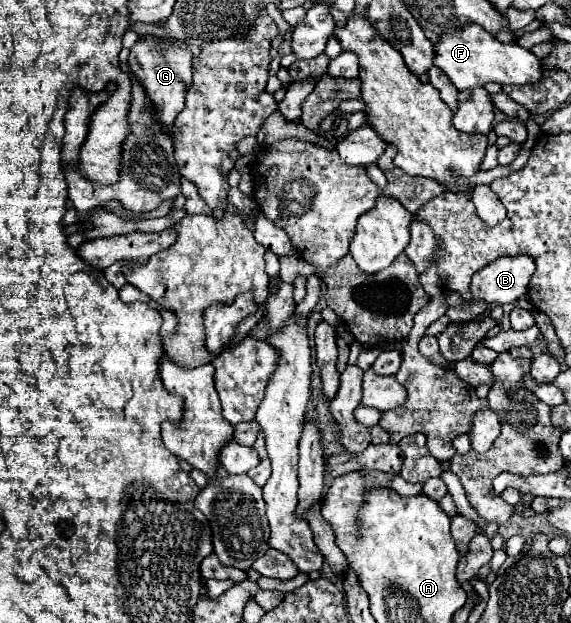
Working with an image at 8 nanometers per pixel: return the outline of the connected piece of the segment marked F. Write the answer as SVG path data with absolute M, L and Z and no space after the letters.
M475 23L465 25L465 29L459 33L441 35L439 43L435 45L433 65L437 65L459 91L487 83L529 85L529 83L537 83L543 77L541 61L529 49L523 49L517 43L503 45L489 31L485 31L481 25Z

